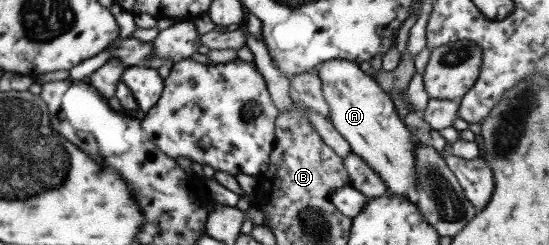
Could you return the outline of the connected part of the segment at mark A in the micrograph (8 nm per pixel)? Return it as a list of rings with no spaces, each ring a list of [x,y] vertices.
[[[333,59],[317,65],[317,77],[321,81],[321,95],[329,106],[327,117],[333,128],[348,142],[350,152],[359,156],[385,184],[388,195],[395,195],[395,198],[414,202],[414,195],[417,191],[417,173],[415,173],[415,137],[399,120],[399,116],[387,96],[377,82],[370,75],[363,73],[358,65],[347,60]]]

